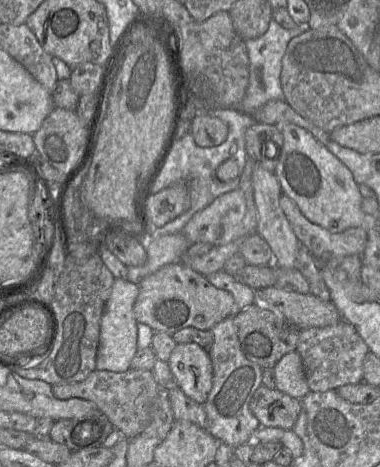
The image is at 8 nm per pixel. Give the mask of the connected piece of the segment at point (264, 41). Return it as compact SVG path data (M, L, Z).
M272 18L269 28L264 35L256 39L245 40L249 58L249 84L245 96L239 103L239 106L229 108L235 108L241 112L252 115L269 101L285 100L280 81L282 59L291 39L308 30L310 30L308 23L298 24L293 29L285 29Z

